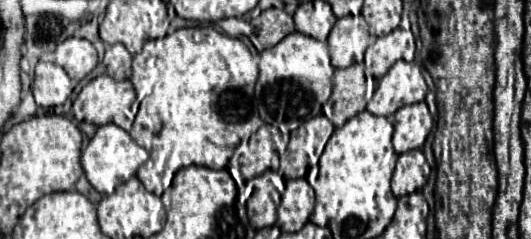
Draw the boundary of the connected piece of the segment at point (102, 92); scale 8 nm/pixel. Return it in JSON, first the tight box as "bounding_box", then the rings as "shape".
{"bounding_box":[72,74,136,130],"shape":[[[102,74],[94,80],[90,80],[78,94],[78,98],[74,100],[74,106],[72,106],[72,112],[74,112],[74,118],[78,122],[90,122],[90,124],[96,124],[96,126],[102,126],[102,124],[118,124],[120,128],[124,130],[130,130],[132,128],[132,122],[134,122],[134,114],[132,114],[132,104],[134,104],[134,98],[136,98],[136,92],[134,92],[134,86],[130,84],[130,80],[114,80],[110,78],[108,74]]]}

